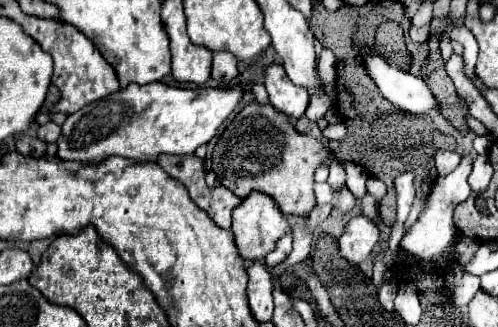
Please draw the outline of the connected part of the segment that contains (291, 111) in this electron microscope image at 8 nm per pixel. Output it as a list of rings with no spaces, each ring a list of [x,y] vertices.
[[[270,64],[264,70],[264,86],[270,96],[270,104],[290,118],[300,118],[308,108],[308,92],[290,82],[280,64]]]

